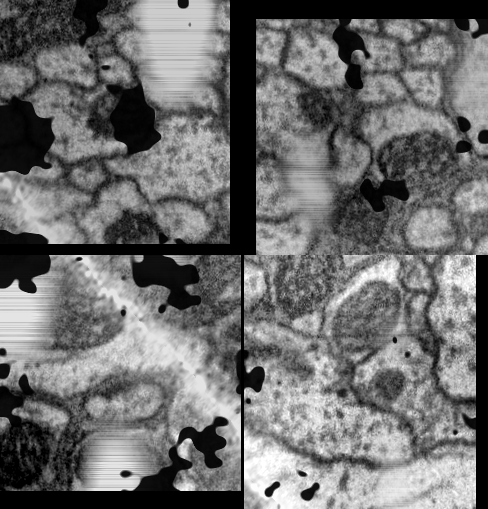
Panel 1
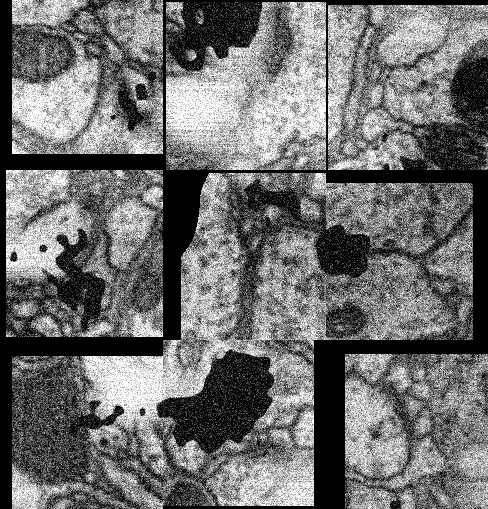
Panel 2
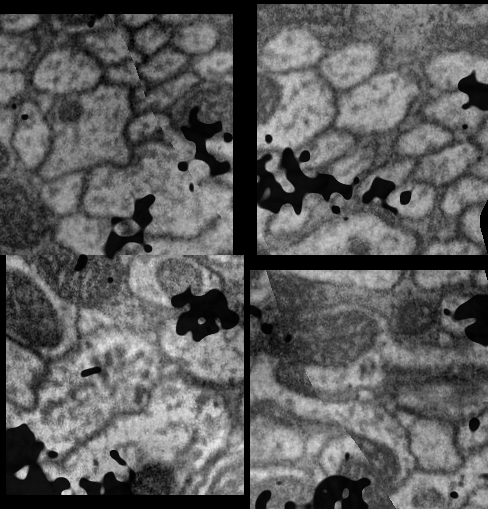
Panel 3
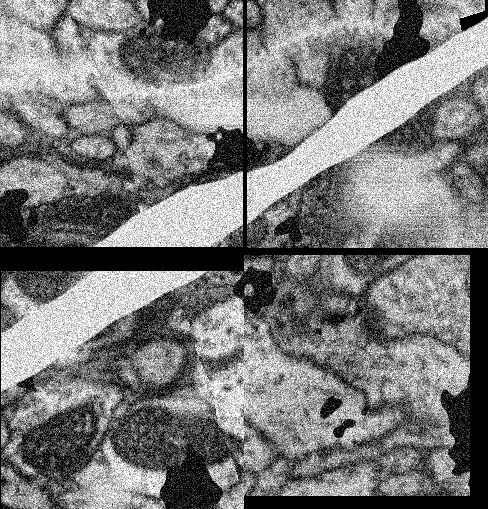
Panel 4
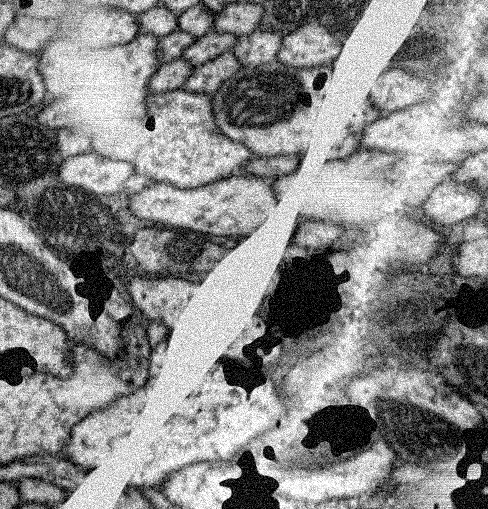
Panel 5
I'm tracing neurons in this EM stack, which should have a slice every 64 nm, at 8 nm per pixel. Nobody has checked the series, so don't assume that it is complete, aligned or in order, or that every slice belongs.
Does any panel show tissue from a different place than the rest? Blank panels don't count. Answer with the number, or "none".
2

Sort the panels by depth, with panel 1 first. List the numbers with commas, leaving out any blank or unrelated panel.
1, 3, 4, 5

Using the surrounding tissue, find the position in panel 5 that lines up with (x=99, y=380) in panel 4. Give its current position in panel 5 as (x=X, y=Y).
(x=375, y=378)

